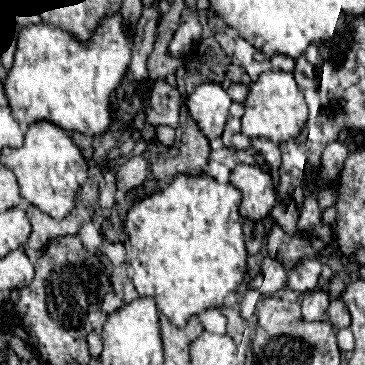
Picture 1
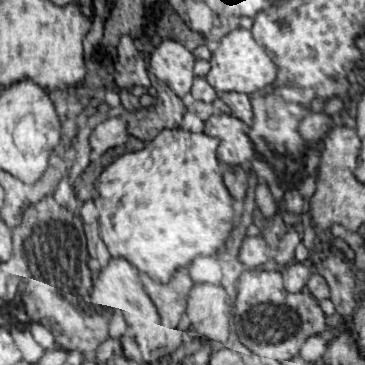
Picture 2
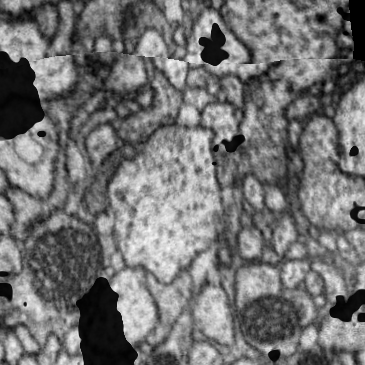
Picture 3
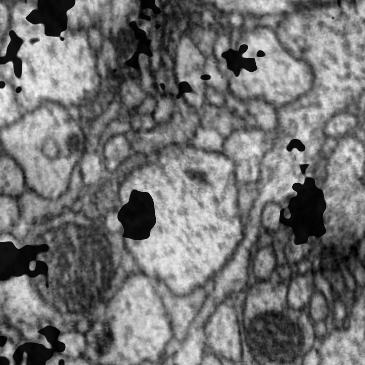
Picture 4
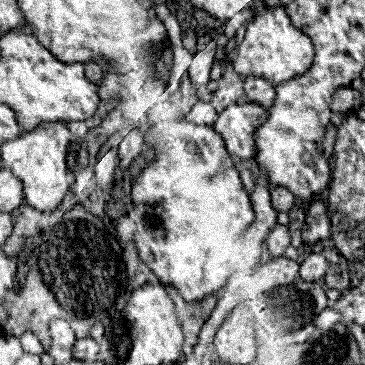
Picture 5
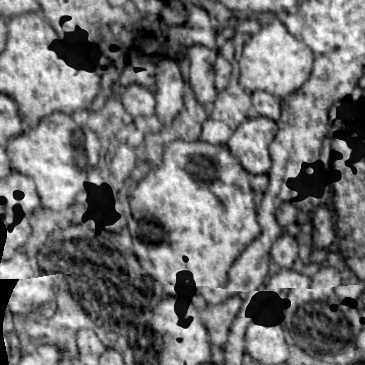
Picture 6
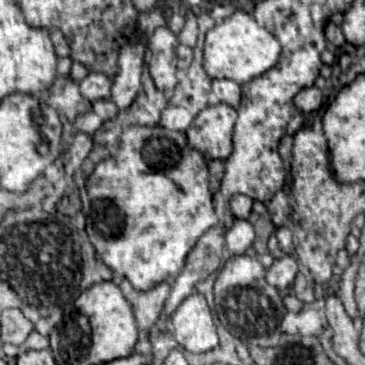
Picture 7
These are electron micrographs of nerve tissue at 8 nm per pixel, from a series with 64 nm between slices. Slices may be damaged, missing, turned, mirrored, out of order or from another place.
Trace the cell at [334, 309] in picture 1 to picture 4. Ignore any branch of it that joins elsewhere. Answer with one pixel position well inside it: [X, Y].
[320, 309]

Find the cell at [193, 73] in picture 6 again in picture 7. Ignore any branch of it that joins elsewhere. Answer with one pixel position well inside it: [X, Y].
[163, 42]

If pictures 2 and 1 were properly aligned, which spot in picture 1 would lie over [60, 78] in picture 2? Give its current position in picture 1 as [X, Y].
[86, 123]

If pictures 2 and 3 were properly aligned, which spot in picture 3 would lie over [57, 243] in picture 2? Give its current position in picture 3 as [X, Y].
[68, 251]

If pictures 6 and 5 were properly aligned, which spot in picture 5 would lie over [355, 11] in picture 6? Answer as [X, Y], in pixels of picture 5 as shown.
[362, 1]

